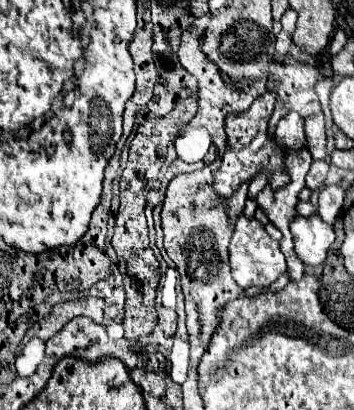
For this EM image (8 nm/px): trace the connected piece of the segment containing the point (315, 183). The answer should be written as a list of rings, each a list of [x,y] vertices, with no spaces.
[[[324,159],[314,161],[312,167],[310,167],[310,171],[308,171],[308,175],[306,175],[306,187],[318,189],[318,187],[324,183],[324,179],[326,179],[328,167],[330,167],[330,165],[328,165]]]

